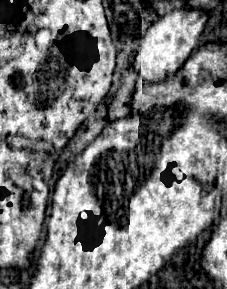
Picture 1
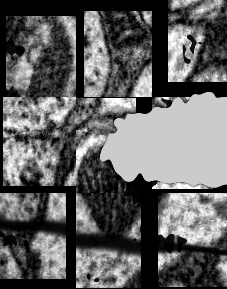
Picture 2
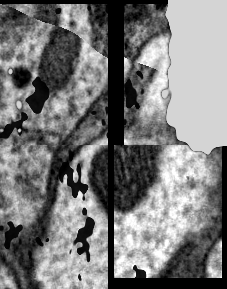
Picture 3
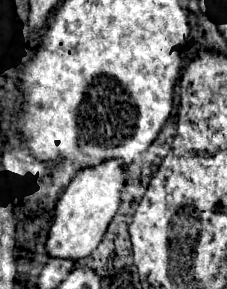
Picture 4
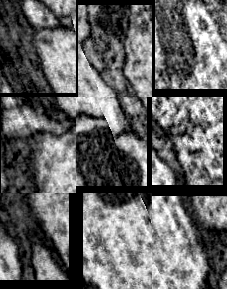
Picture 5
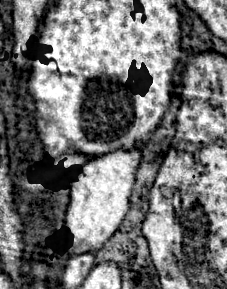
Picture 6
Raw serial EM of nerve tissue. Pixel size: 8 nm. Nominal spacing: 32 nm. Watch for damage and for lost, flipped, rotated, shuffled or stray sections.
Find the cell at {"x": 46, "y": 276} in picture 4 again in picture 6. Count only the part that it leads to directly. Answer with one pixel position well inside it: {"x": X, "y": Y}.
{"x": 76, "y": 268}

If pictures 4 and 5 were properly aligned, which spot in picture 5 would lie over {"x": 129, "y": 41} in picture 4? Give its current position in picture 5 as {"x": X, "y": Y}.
{"x": 145, "y": 234}

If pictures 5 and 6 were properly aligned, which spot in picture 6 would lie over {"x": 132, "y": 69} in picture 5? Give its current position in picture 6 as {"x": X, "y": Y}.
{"x": 148, "y": 229}

